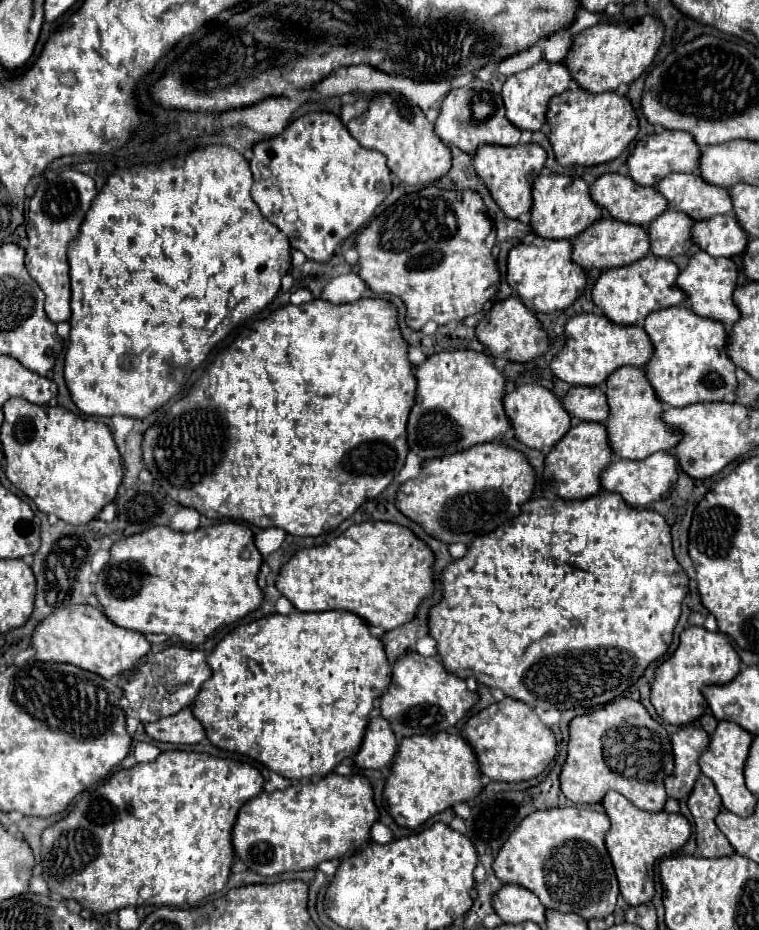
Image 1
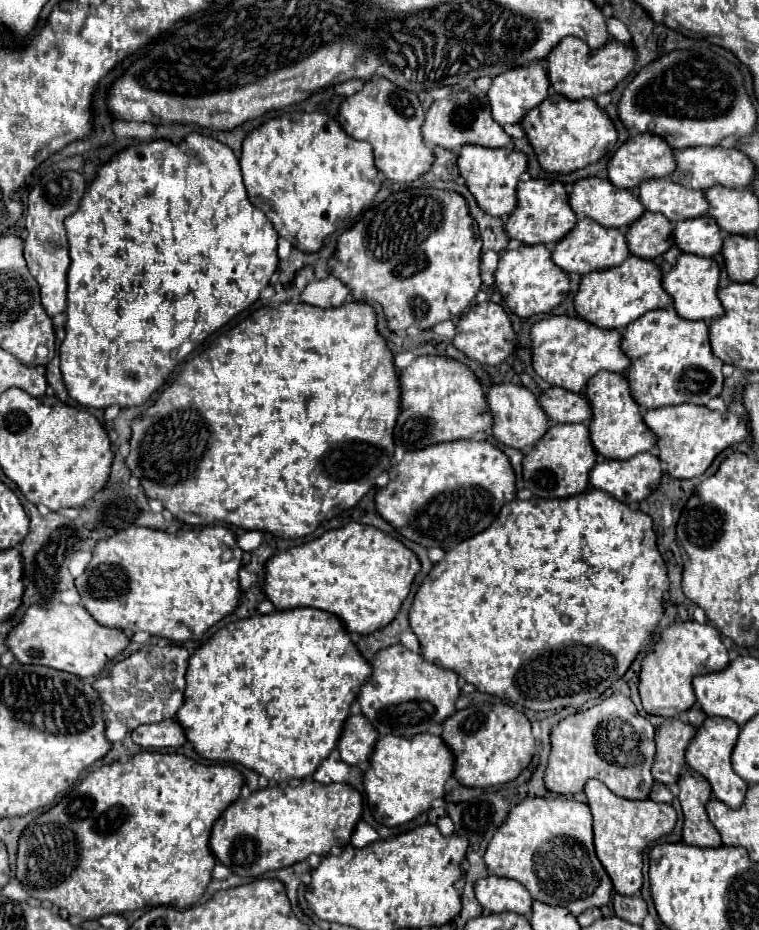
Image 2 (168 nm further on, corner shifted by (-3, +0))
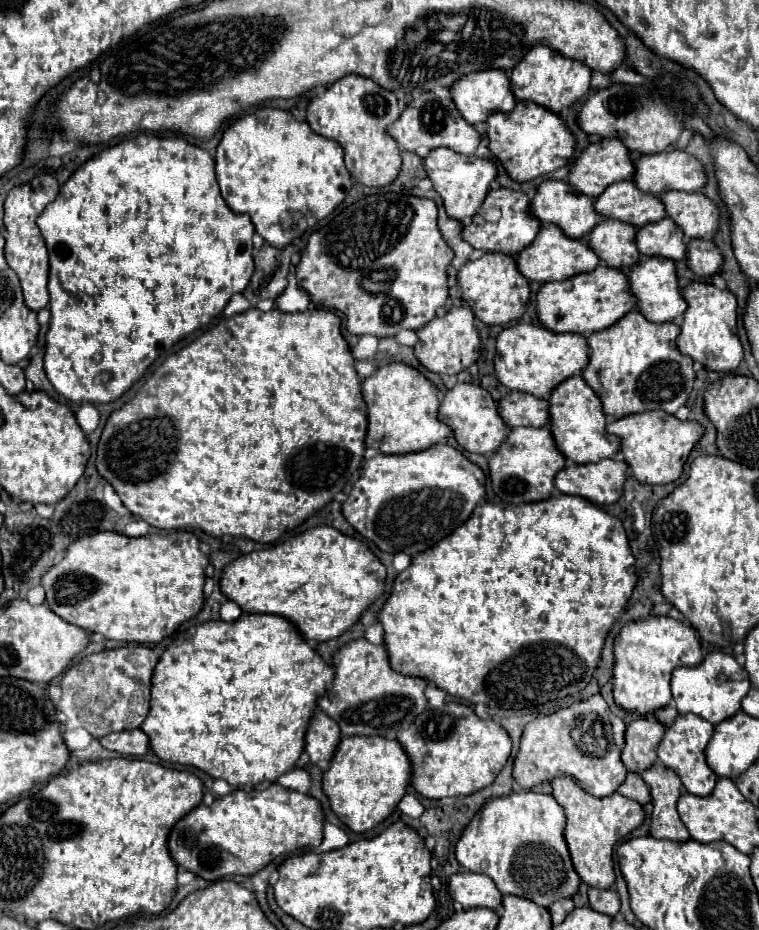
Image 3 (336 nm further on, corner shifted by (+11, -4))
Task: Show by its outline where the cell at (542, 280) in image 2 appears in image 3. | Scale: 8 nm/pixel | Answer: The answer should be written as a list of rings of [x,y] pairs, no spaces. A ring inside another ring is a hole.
[[[494,252],[494,254],[484,254],[476,262],[466,262],[458,270],[458,288],[460,288],[460,298],[464,304],[468,304],[474,312],[474,316],[488,324],[508,324],[512,320],[518,320],[528,304],[530,288],[528,280],[518,272],[516,262],[512,256]]]

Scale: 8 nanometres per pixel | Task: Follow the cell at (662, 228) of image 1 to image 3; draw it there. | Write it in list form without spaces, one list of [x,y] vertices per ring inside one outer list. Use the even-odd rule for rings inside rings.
[[[602,220],[598,228],[586,236],[588,246],[610,268],[630,268],[638,262],[640,252],[636,248],[636,228],[618,220]]]

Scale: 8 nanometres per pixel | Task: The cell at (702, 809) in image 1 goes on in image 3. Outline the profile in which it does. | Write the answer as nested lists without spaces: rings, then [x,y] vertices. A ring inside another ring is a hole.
[[[656,760],[656,764],[642,772],[642,778],[650,788],[654,804],[650,818],[650,836],[674,842],[690,840],[690,834],[676,812],[676,802],[682,794],[682,782],[676,772]]]

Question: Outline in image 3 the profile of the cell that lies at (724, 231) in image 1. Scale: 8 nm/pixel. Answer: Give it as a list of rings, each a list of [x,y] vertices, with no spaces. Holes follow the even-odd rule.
[[[662,218],[658,222],[638,228],[636,246],[640,254],[662,256],[674,262],[680,262],[686,254],[686,242],[682,238],[682,232],[670,218]]]

